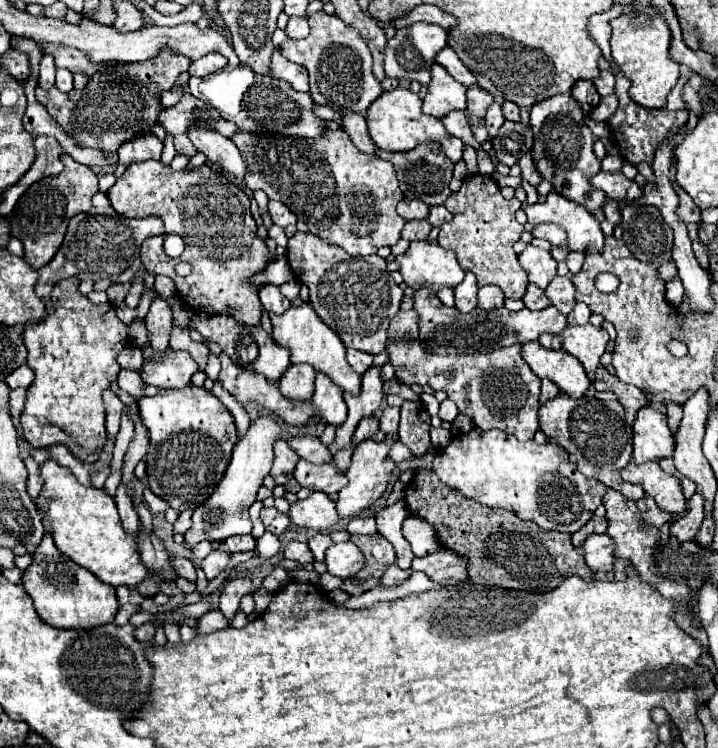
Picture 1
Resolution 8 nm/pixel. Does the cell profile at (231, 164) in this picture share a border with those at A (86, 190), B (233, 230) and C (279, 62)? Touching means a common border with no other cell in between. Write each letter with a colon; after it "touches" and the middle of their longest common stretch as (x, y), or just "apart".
A: apart
B: touches (215, 167)
C: apart

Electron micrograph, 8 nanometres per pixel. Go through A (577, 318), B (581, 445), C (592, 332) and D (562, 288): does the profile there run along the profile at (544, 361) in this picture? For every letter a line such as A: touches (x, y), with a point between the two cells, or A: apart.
A: apart
B: touches (570, 396)
C: touches (579, 362)
D: apart

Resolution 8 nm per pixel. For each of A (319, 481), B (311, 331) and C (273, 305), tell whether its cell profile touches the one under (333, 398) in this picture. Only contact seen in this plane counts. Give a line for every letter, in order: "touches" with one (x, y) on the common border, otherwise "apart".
A: apart
B: touches (331, 380)
C: apart

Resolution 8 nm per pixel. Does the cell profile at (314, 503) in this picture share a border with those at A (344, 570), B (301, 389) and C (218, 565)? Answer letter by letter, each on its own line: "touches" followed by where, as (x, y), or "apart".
A: apart
B: apart
C: apart

